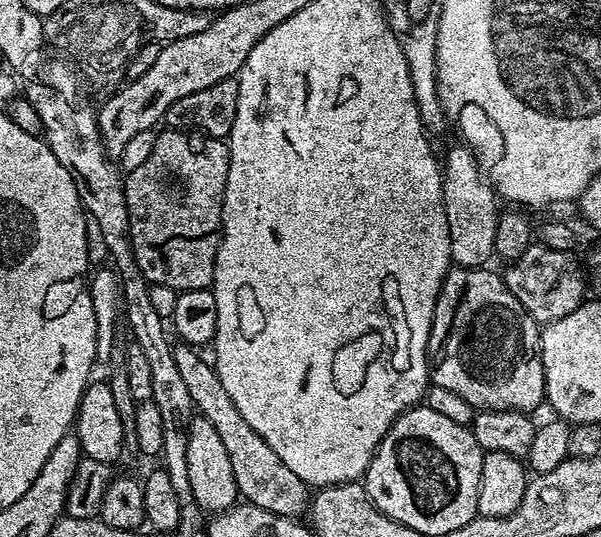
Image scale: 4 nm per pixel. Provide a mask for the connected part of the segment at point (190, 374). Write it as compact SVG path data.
M177 342L173 349L173 359L176 367L188 386L188 395L191 395L197 412L212 423L212 427L219 433L231 460L232 473L236 477L239 496L249 504L261 507L276 515L301 518L309 510L310 489L298 475L293 474L284 461L276 455L276 451L249 427L244 417L237 410L228 395L219 375L213 366L199 354L197 348Z

